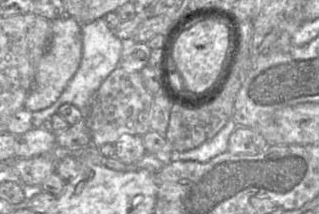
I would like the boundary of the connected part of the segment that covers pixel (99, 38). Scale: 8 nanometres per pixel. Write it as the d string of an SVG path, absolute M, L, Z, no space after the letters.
M103 17L90 23L83 23L82 57L78 70L55 103L43 110L32 112L33 127L40 128L45 120L58 113L59 108L66 103L72 104L84 112L90 103L90 99L99 89L102 82L110 75L110 73L119 67L124 43L125 42L118 38L107 26L105 18Z

